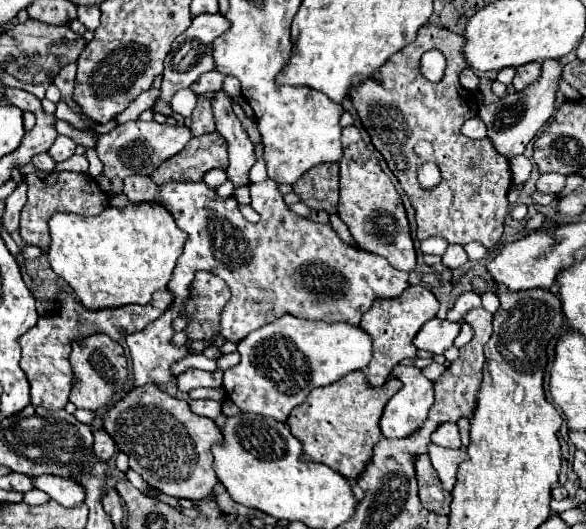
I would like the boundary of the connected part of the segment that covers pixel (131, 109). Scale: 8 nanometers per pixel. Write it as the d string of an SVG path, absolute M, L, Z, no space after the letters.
M151 88L151 90L143 92L143 94L139 94L139 96L137 96L129 106L127 106L127 110L123 110L123 114L117 114L117 116L115 116L115 122L121 124L121 122L137 120L141 112L149 110L149 108L155 104L157 96L159 96L159 90L157 90L157 88Z

